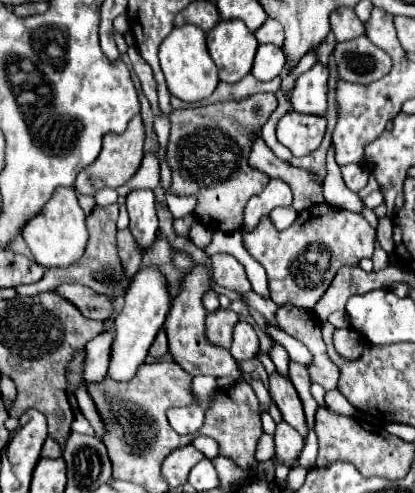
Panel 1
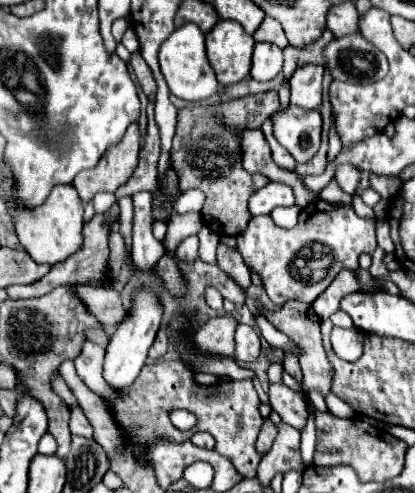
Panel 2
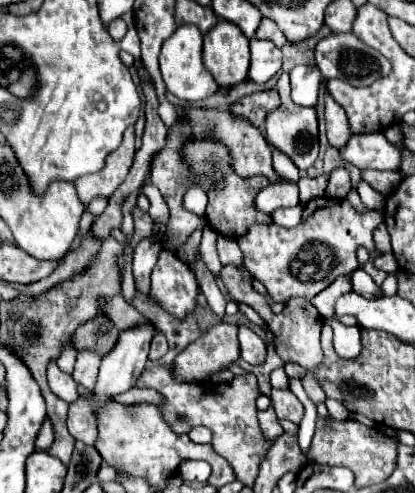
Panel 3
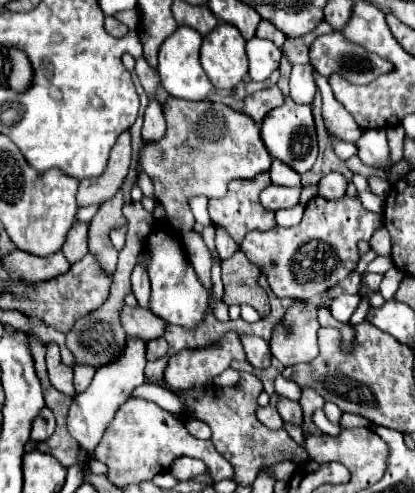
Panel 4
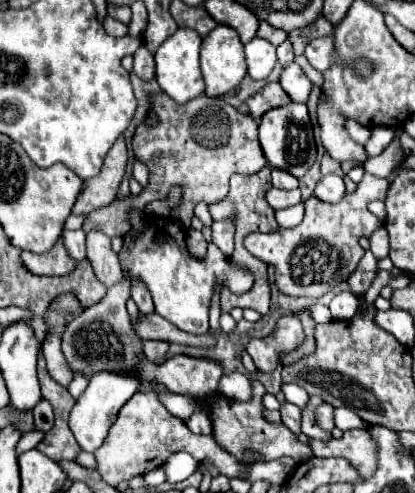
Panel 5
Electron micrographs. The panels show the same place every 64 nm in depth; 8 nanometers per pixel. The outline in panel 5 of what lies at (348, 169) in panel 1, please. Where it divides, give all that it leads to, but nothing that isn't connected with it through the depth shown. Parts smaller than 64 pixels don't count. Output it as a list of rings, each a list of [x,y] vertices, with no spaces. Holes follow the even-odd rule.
[[[328,174],[324,176],[314,192],[316,198],[324,200],[324,202],[338,202],[344,196],[344,180],[336,174]]]

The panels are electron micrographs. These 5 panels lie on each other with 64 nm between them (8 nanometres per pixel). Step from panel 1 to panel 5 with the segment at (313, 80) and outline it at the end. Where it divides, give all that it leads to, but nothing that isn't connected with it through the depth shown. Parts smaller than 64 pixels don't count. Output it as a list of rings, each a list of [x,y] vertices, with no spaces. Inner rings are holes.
[[[292,62],[288,68],[282,70],[280,84],[286,90],[286,94],[292,98],[292,102],[306,102],[312,90],[312,82],[296,62]]]

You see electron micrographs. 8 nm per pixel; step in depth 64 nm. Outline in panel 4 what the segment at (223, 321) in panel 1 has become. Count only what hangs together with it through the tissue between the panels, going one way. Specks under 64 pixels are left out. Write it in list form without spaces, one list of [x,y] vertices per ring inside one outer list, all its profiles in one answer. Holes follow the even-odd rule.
[[[226,332],[224,338],[206,348],[192,348],[174,354],[164,370],[164,380],[174,390],[184,390],[192,386],[212,384],[212,378],[224,372],[232,360],[246,360],[240,348],[240,338],[236,332]]]

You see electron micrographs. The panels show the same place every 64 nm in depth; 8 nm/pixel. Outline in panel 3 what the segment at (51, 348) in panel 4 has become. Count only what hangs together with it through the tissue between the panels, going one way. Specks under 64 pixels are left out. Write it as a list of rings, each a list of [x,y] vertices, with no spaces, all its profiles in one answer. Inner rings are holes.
[[[52,362],[50,366],[48,366],[48,384],[50,384],[50,390],[58,396],[58,398],[62,398],[64,402],[74,402],[74,400],[78,400],[78,392],[76,392],[76,384],[74,384],[74,380],[72,380],[72,376],[70,374],[64,374],[58,366],[56,366],[56,362]]]

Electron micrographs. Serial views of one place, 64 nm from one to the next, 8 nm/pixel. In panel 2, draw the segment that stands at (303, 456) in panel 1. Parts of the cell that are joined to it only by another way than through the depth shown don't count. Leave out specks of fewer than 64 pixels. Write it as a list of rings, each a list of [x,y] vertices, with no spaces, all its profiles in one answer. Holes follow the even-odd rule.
[[[314,411],[308,413],[306,426],[301,431],[300,452],[305,466],[313,464],[313,456],[316,448],[316,427]]]

